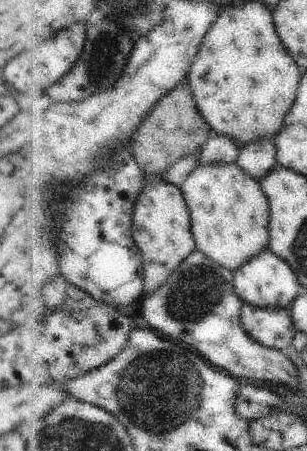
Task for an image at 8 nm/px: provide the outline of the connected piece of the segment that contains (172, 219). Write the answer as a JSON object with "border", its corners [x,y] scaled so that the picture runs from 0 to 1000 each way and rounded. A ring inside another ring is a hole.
{"border":[[[528,390],[489,392],[485,410],[466,424],[466,432],[443,457],[433,523],[472,574],[472,594],[466,596],[472,643],[479,654],[492,654],[508,650],[642,554],[638,528],[629,514],[629,477],[593,417],[541,406]]]}

